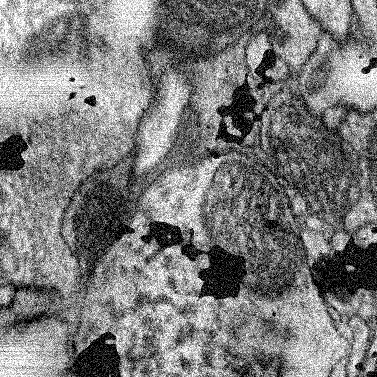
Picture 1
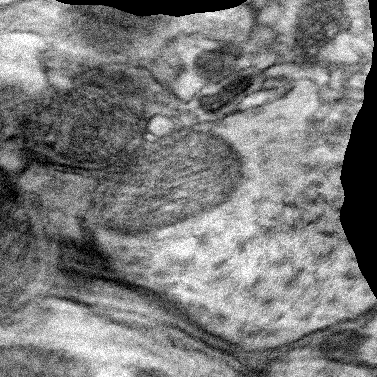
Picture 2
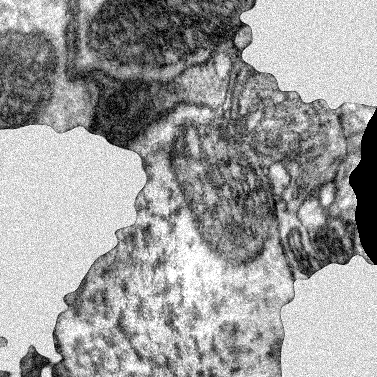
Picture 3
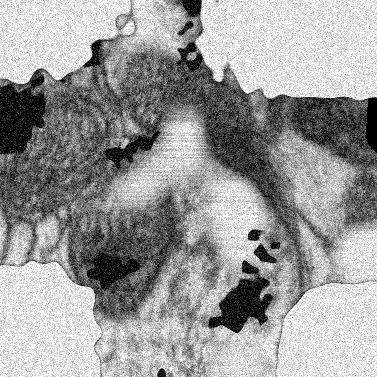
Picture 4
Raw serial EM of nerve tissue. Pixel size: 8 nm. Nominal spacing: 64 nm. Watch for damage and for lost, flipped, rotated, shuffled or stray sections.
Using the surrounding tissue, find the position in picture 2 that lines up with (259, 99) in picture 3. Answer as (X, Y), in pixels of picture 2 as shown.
(75, 140)

